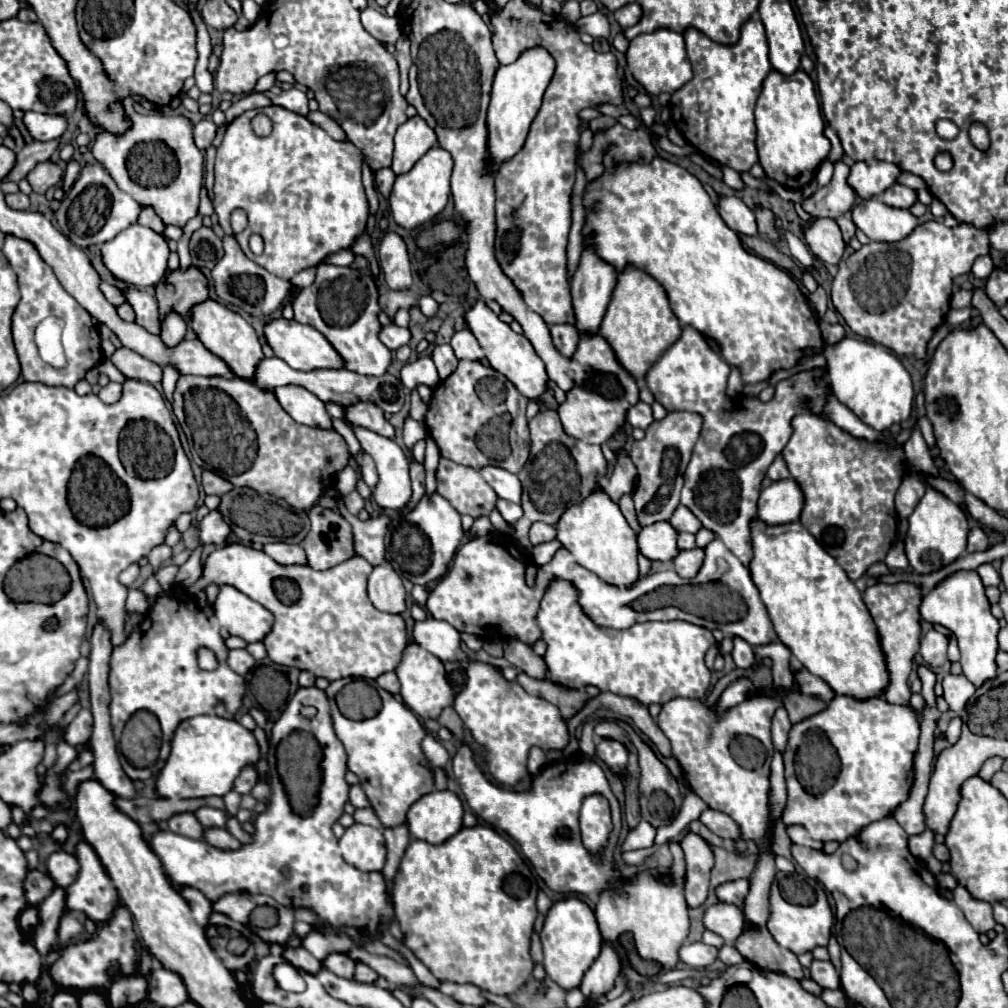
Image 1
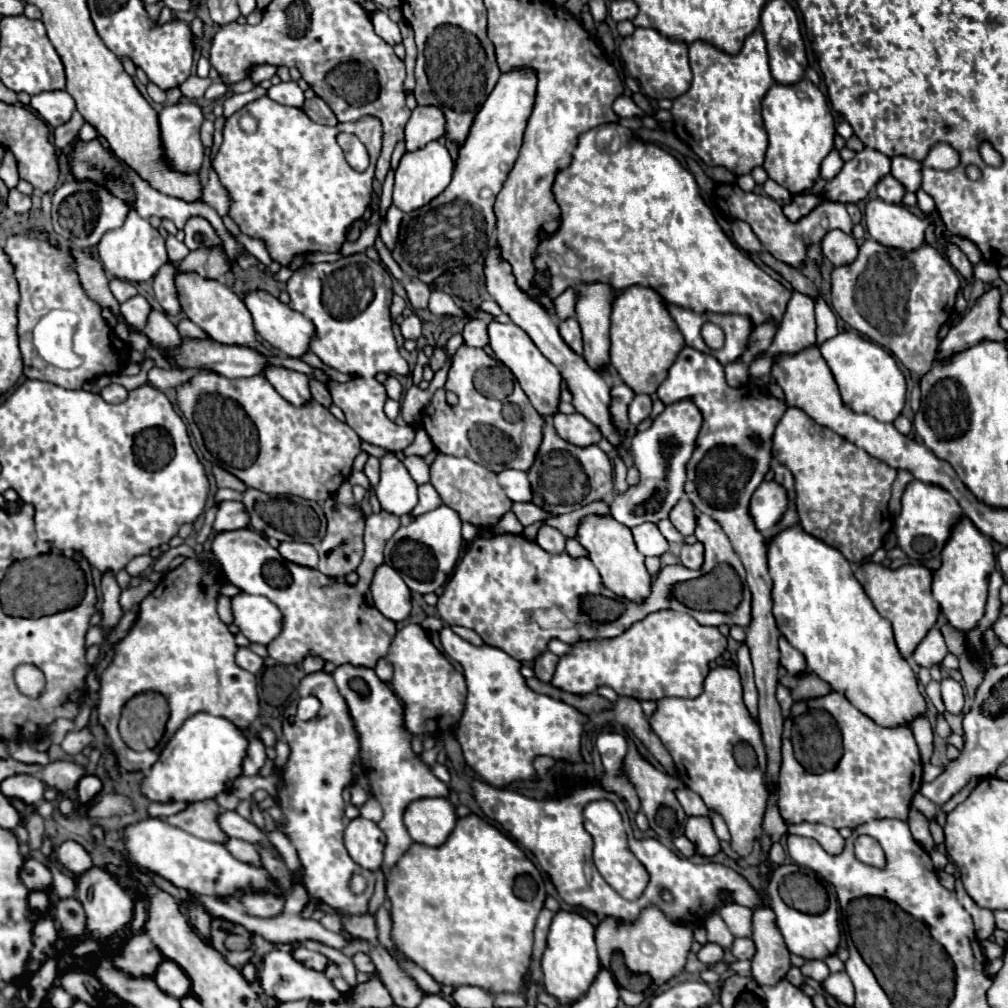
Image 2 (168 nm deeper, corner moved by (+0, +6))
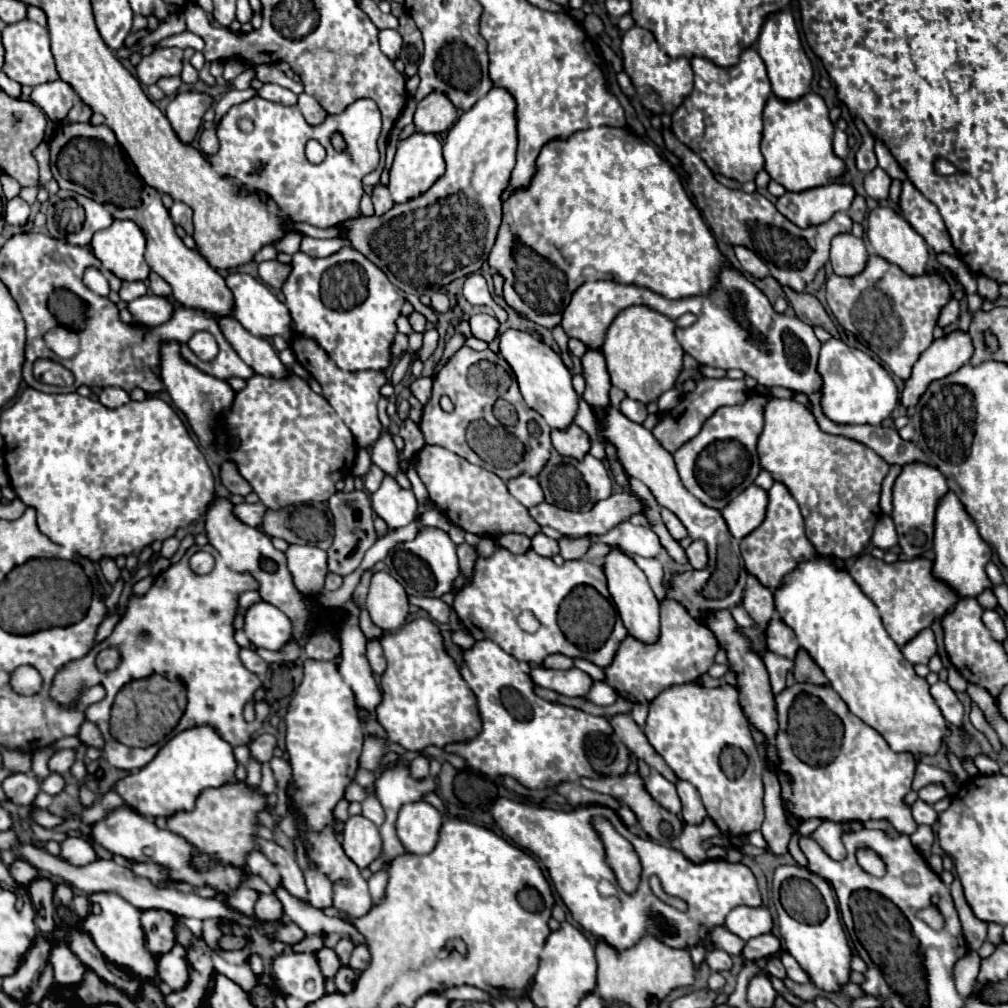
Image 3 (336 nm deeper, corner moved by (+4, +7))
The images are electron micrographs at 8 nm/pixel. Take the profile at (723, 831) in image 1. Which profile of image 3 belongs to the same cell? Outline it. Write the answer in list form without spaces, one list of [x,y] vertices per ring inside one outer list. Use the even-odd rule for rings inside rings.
[[[652,770],[652,774],[644,780],[644,788],[646,788],[646,792],[648,792],[662,808],[666,808],[666,810],[672,812],[672,814],[678,814],[678,812],[680,812],[682,804],[680,804],[680,800],[678,800],[676,786],[674,786],[672,782],[668,782],[662,774],[658,774],[658,772]]]

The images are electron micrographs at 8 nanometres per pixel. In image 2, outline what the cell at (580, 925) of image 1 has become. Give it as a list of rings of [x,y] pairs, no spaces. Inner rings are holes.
[[[564,909],[554,915],[548,931],[548,945],[542,955],[542,971],[544,991],[554,995],[560,1003],[574,1003],[586,993],[600,971],[600,959],[594,943],[594,925],[584,915]]]

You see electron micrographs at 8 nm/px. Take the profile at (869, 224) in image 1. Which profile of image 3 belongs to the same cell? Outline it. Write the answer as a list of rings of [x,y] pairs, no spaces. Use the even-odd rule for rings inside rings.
[[[882,206],[878,210],[872,210],[868,214],[868,240],[872,244],[872,250],[880,258],[900,266],[904,272],[908,272],[908,276],[924,274],[926,262],[928,262],[928,246],[924,238],[898,212],[890,208],[882,208]]]

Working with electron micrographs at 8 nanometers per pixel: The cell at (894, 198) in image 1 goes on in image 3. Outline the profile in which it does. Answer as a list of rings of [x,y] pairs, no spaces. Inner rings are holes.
[[[876,166],[872,172],[868,172],[864,176],[864,188],[866,188],[866,194],[874,200],[884,200],[888,198],[888,190],[890,190],[890,176],[880,168]]]

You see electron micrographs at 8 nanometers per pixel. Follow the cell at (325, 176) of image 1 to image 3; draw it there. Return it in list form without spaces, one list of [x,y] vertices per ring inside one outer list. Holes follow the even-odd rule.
[[[254,96],[238,106],[232,106],[220,120],[220,150],[210,158],[210,164],[218,174],[236,178],[246,188],[270,194],[280,206],[290,210],[288,218],[292,222],[308,222],[318,228],[330,228],[346,218],[358,216],[358,204],[364,194],[362,178],[378,166],[376,140],[380,136],[380,128],[380,110],[376,108],[376,102],[368,98],[352,102],[342,114],[328,114],[318,126],[310,126],[296,104],[282,106]],[[240,118],[252,120],[252,132],[242,132],[238,128]],[[334,132],[340,132],[346,142],[342,152],[334,150],[330,142]],[[308,140],[326,144],[326,158],[322,164],[310,164],[306,160],[304,148]]]

